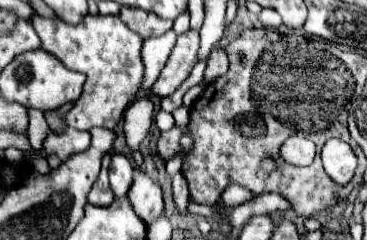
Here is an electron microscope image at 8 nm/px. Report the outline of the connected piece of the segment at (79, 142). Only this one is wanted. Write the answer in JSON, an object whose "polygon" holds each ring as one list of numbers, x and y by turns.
{"polygon":[[66,127,62,133,50,133,44,141,44,151,56,153,62,161,78,151,88,149,90,145,90,133]]}

